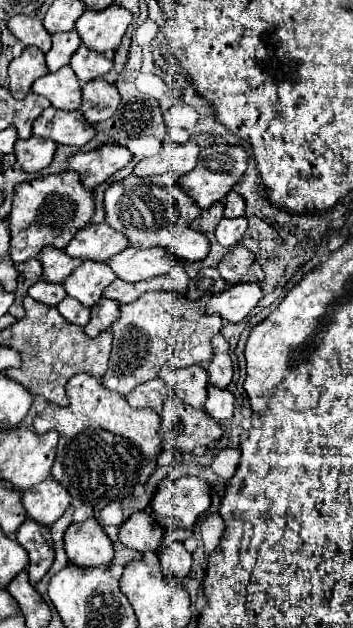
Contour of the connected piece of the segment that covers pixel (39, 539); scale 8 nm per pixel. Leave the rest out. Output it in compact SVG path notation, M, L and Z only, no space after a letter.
M28 518L20 524L16 532L16 540L30 556L28 576L30 576L30 582L36 584L54 562L54 544L52 544L50 530L48 526L42 526L32 518Z

